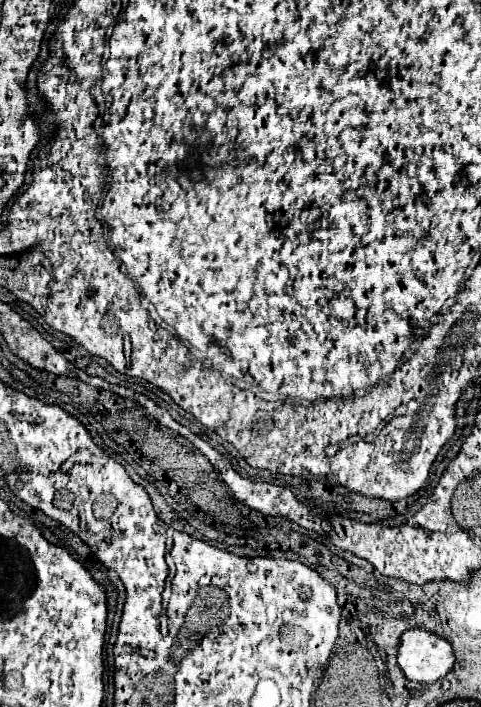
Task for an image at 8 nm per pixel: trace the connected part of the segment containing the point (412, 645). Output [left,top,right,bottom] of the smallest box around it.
[398,629,454,683]

